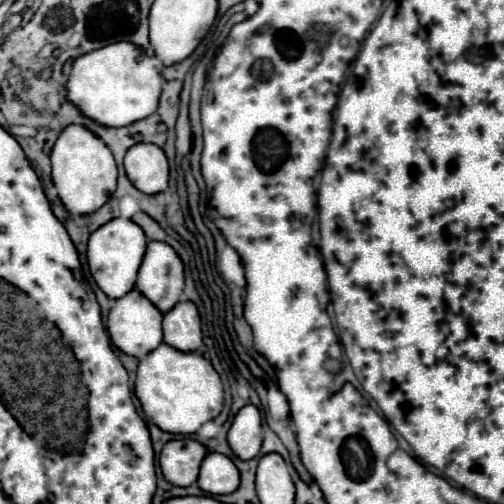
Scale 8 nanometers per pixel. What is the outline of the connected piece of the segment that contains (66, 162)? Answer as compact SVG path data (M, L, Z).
M67 125L51 151L53 183L67 211L93 213L99 209L117 187L117 163L111 149L85 125Z

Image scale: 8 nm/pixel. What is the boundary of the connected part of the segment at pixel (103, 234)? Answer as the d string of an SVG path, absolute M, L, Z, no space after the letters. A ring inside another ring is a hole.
M123 217L111 219L109 223L101 225L89 239L89 247L87 247L87 261L89 261L89 269L93 279L97 281L97 285L101 287L101 291L111 297L111 299L119 299L123 295L127 295L137 281L137 271L139 265L143 261L147 249L147 235L143 233L143 229Z

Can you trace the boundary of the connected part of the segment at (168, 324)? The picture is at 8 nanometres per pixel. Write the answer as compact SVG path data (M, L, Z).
M181 301L165 313L163 341L179 351L197 351L201 347L201 317L193 301Z

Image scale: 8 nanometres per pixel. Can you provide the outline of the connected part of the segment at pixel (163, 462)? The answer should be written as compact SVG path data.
M173 439L165 443L159 465L165 479L179 487L197 483L199 467L207 455L207 449L195 439Z

